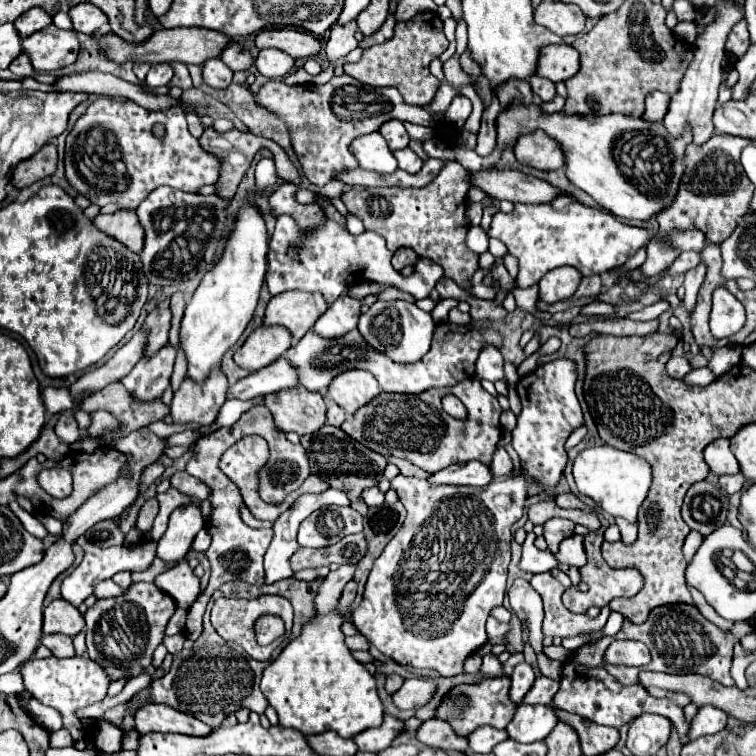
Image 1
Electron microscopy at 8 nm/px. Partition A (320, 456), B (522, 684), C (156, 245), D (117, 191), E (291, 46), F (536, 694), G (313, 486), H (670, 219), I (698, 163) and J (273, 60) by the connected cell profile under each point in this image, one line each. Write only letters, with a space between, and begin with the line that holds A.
A
B
C
D
E
F
G
H I
J

